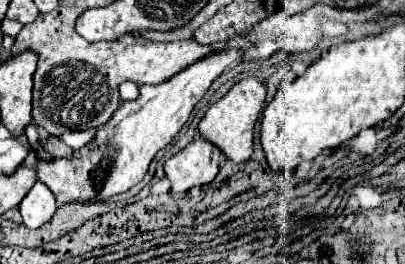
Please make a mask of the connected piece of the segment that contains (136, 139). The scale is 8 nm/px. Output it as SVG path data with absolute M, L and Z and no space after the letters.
M223 49L223 53L195 61L195 65L189 65L183 73L175 73L169 81L139 85L139 97L135 101L121 101L119 109L97 129L93 143L85 149L73 153L73 157L55 157L51 161L43 161L37 153L31 153L21 167L37 169L37 179L49 185L59 203L103 201L123 193L143 181L153 157L179 133L211 83L233 63L239 63L239 53L235 53L235 49Z

